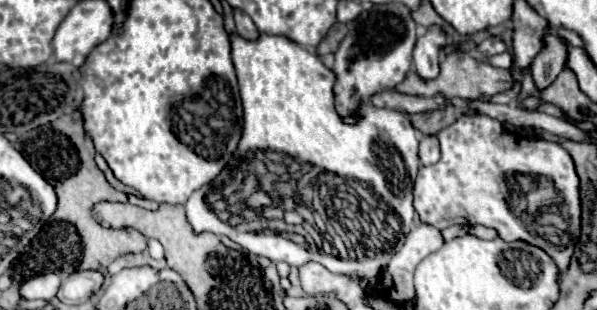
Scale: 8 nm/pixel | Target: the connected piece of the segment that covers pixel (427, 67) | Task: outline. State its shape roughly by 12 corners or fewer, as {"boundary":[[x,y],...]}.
{"boundary":[[440,25],[426,29],[414,47],[414,67],[426,81],[438,73],[446,45]]}

